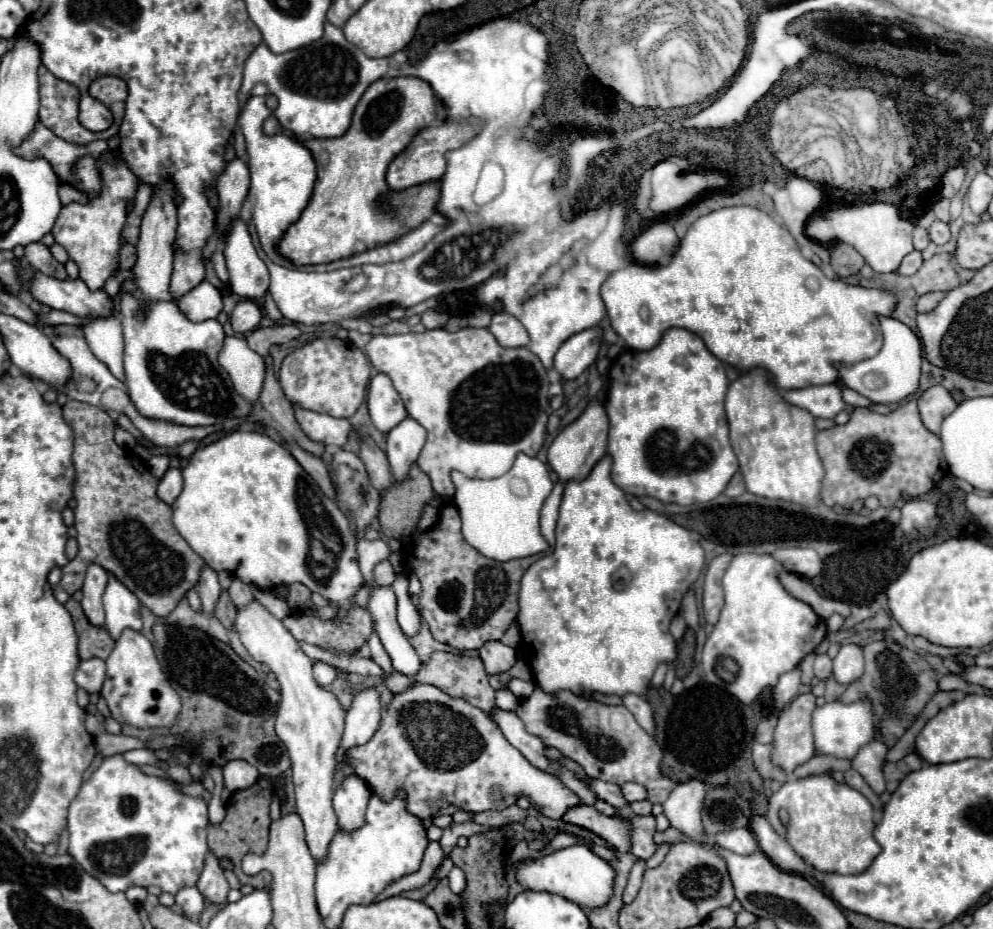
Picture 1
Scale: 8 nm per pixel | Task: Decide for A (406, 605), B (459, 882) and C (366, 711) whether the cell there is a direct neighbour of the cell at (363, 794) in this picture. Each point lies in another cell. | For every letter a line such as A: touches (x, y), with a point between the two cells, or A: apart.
A: apart
B: apart
C: apart

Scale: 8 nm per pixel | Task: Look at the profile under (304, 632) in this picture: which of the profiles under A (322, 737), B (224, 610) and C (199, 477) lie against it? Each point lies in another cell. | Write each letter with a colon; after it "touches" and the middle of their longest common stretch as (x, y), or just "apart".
A: touches (289, 631)
B: apart
C: touches (345, 614)

